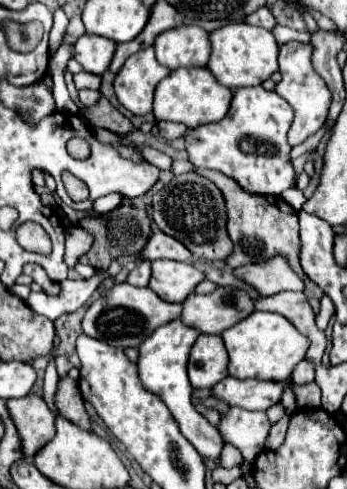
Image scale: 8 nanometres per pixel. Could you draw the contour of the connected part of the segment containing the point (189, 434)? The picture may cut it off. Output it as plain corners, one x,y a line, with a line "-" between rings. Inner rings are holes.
181,318
159,326
141,346
139,346
139,378
143,382
143,386
147,390
151,390
153,394
157,394
159,398
163,398
163,402
169,406
173,418
179,422
179,428
183,432
183,436
197,448
197,452
205,458
205,460
213,460
217,462
221,456
221,448
223,448
223,440
219,436
219,432
199,414
195,412
195,408
191,406
191,394
193,388
189,384
187,378
187,360
189,360
189,352
197,340
201,332
193,326
185,326
185,322
181,322

